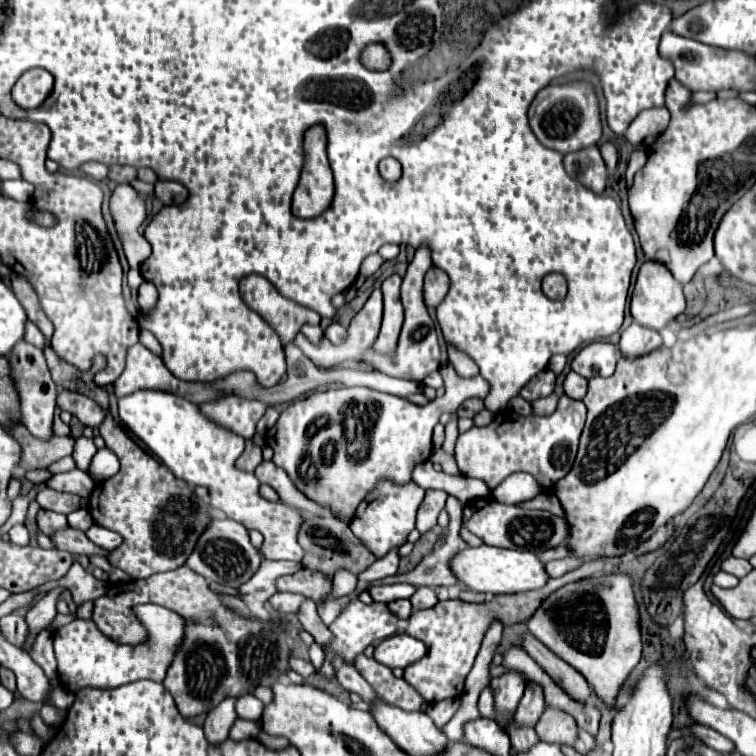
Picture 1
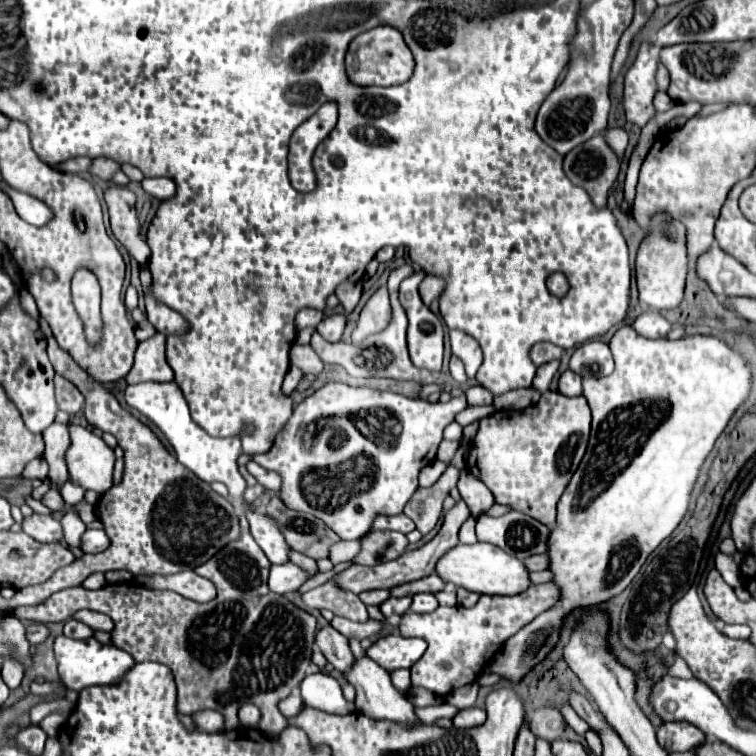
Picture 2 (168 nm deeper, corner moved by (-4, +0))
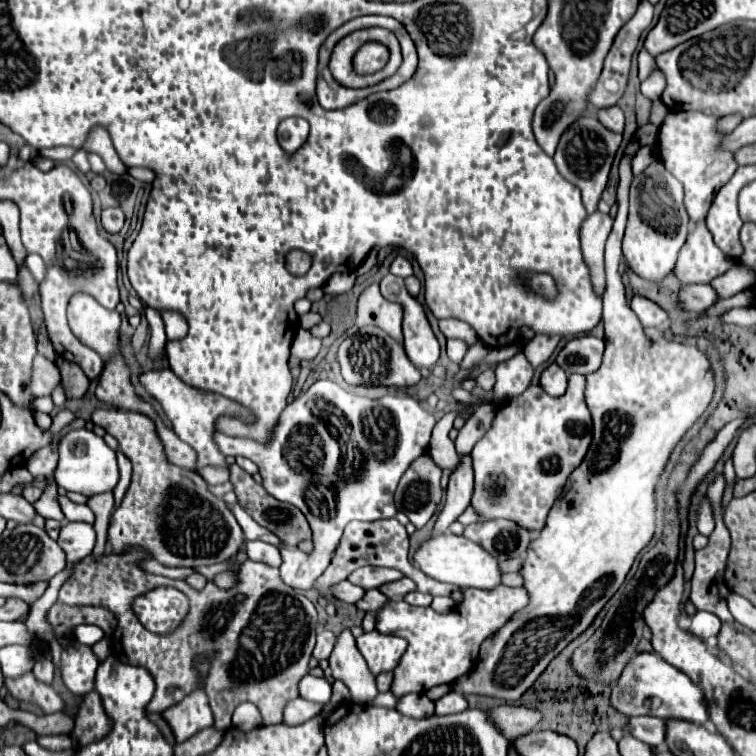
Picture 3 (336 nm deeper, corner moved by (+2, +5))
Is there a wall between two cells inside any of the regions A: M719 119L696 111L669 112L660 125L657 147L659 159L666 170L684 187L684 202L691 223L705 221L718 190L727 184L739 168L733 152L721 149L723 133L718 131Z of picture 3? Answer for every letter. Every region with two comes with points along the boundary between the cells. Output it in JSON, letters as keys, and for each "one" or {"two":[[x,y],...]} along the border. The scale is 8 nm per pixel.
{"A":"one"}

